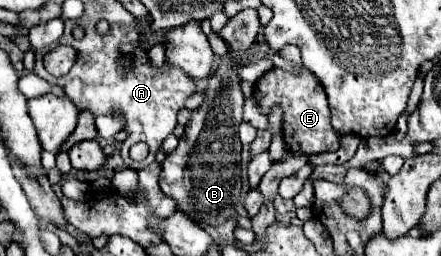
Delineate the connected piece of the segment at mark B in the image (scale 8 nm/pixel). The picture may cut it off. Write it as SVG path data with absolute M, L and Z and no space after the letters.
M232 55L222 57L216 73L208 81L206 101L192 111L192 121L186 125L186 133L180 139L178 149L162 163L160 187L164 195L174 199L178 211L202 227L218 227L232 219L242 193L242 143L238 139L238 125L242 123L244 95L240 91L236 67L238 63Z

